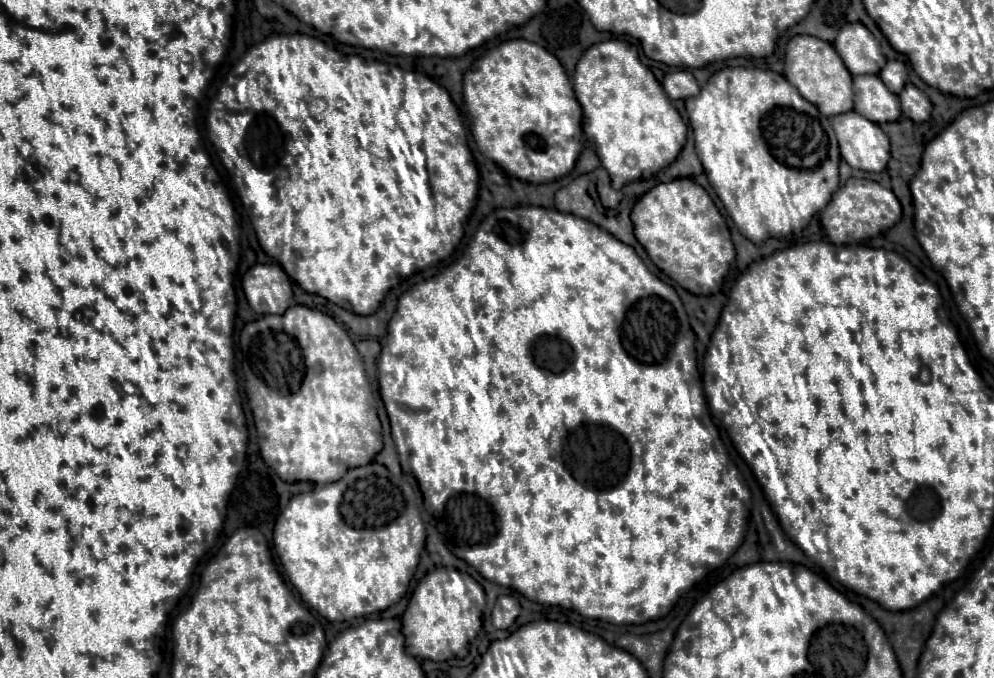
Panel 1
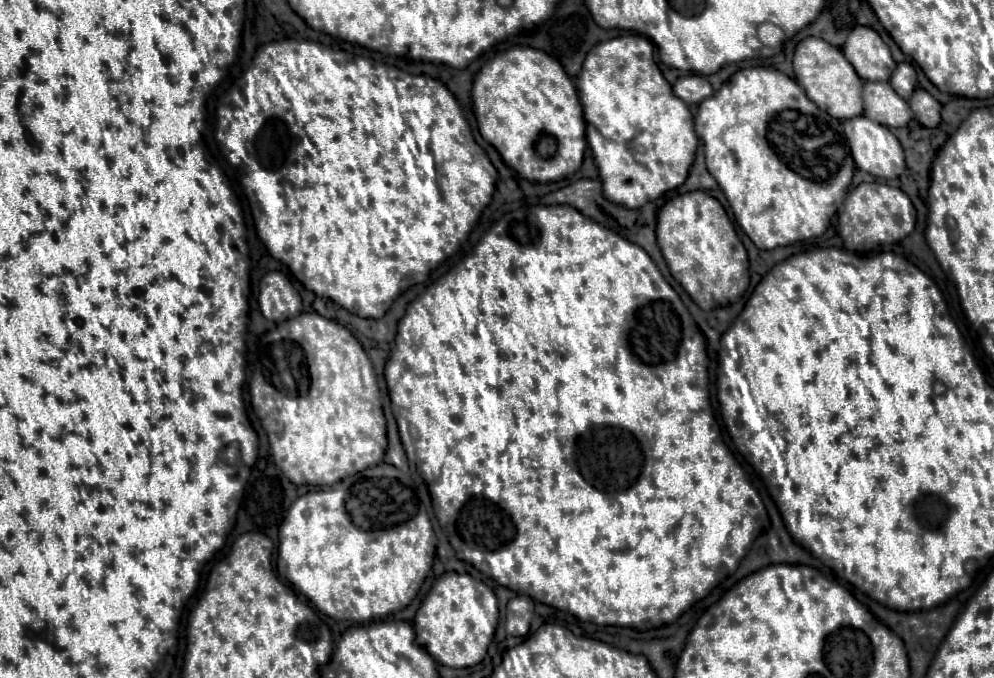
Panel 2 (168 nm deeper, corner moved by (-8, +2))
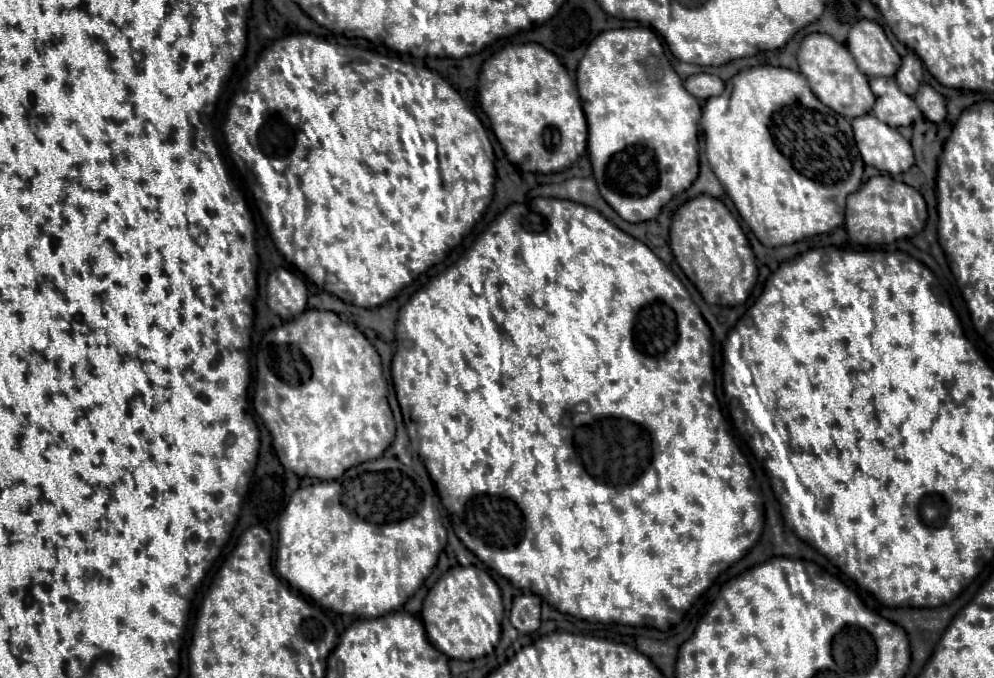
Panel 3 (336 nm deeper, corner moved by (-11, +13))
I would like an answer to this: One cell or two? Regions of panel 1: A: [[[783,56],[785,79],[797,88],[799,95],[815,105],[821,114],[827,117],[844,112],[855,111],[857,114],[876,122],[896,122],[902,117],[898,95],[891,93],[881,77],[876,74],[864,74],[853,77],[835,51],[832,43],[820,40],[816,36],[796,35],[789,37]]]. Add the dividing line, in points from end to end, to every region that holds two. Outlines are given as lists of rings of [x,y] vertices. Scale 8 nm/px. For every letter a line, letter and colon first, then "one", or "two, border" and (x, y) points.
A: two, border (853, 77), (853, 94), (853, 110)

